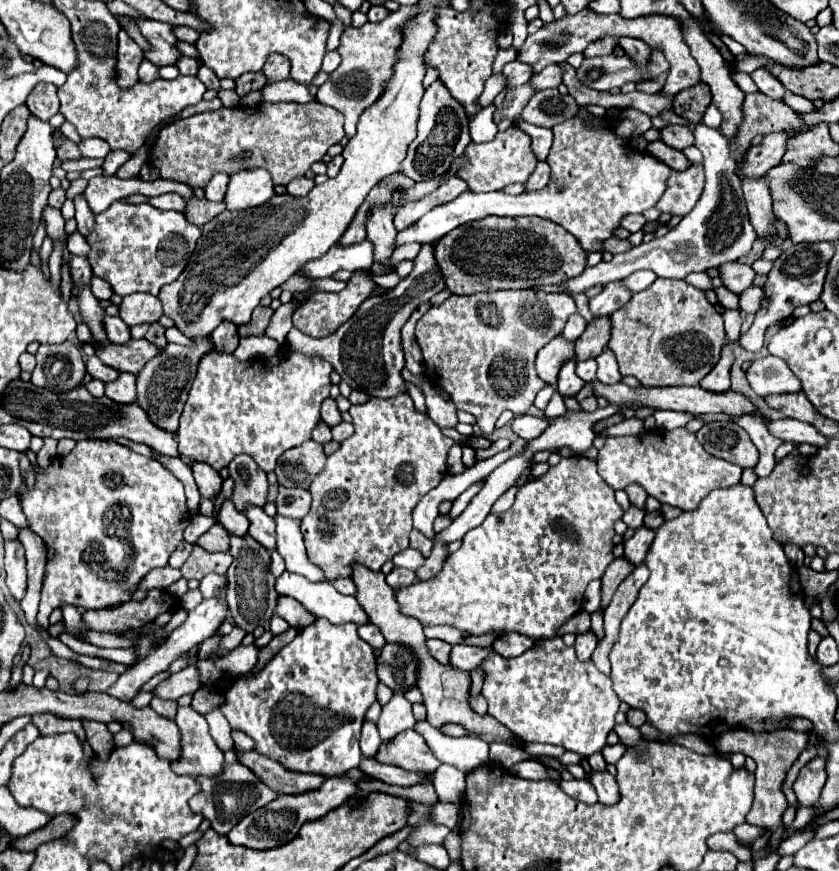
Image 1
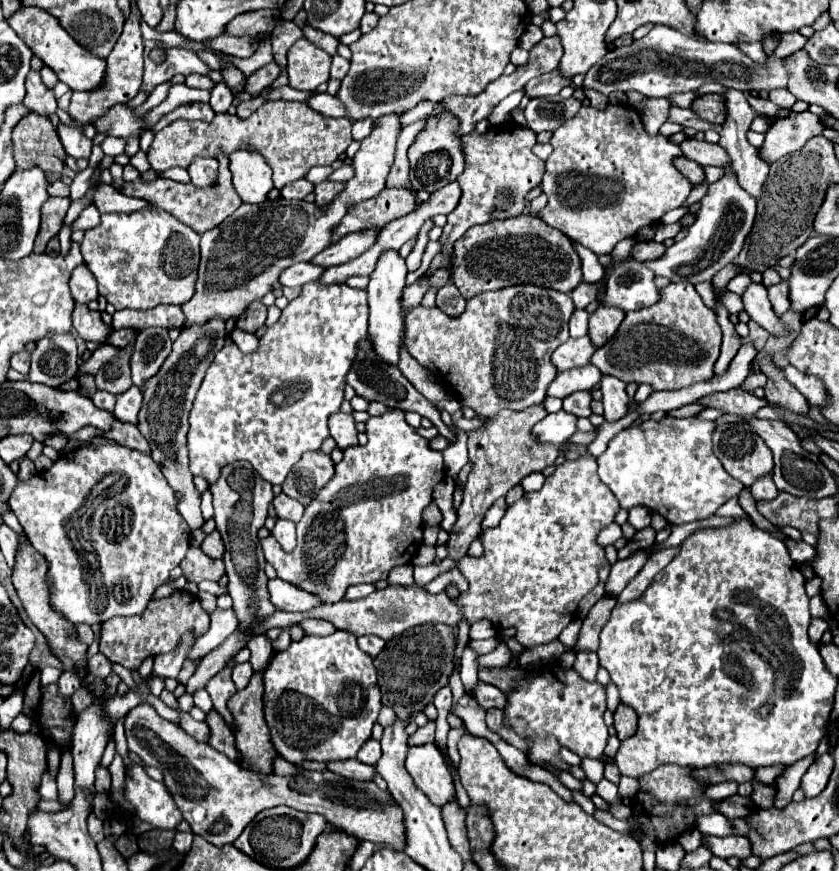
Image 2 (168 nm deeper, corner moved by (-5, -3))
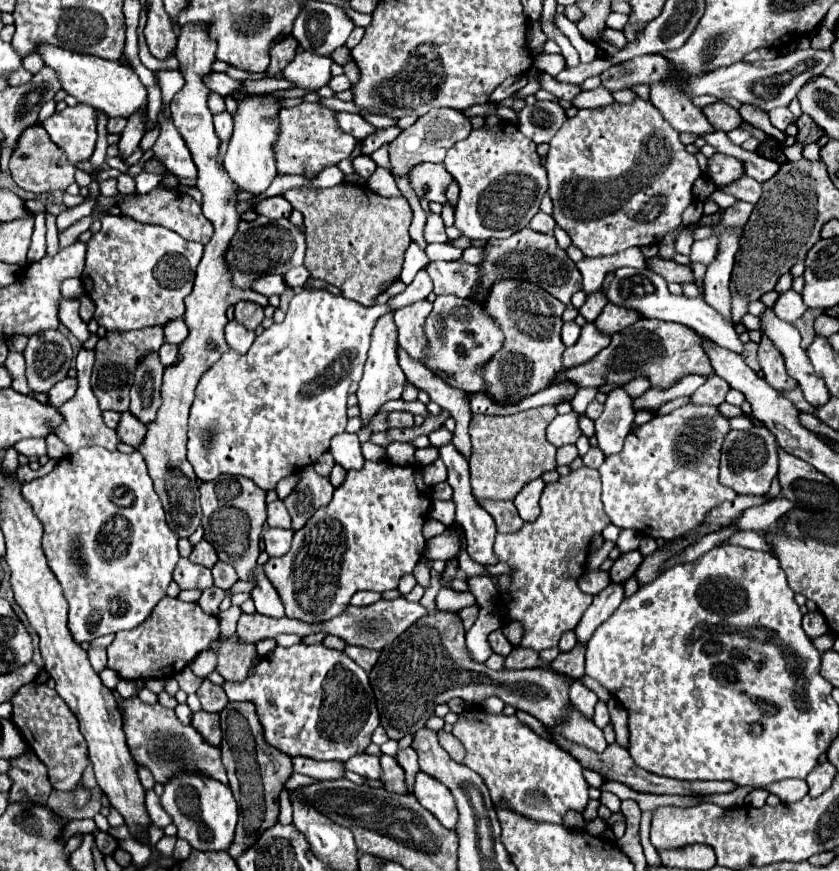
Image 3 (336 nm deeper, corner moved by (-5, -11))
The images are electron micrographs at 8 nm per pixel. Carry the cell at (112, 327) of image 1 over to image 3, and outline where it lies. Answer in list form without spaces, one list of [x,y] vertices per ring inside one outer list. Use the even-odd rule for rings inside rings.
[[[64,298],[62,304],[60,304],[58,318],[60,318],[60,322],[62,322],[80,342],[86,342],[88,336],[90,336],[90,332],[88,332],[88,324],[80,318],[78,310],[80,310],[80,302],[78,302],[78,300],[66,300],[66,298]]]

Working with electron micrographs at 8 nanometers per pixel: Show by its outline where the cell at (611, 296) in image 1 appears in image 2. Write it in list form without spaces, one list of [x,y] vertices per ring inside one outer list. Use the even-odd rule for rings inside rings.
[[[624,260],[622,266],[616,266],[606,282],[606,296],[602,304],[606,306],[616,306],[622,310],[640,310],[644,306],[656,304],[660,300],[660,288],[654,284],[654,274],[648,272],[648,268],[642,262],[636,260]]]

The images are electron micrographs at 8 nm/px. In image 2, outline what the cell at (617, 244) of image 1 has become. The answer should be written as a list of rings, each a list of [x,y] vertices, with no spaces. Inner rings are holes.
[[[636,242],[632,248],[632,258],[638,262],[646,262],[646,260],[658,260],[662,258],[662,252],[666,252],[664,244],[658,242]]]

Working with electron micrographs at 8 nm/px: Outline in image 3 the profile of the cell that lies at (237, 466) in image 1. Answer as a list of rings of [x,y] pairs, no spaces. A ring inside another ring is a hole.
[[[220,476],[216,480],[204,482],[200,486],[202,504],[202,526],[206,530],[204,538],[214,546],[218,558],[234,566],[238,580],[250,580],[252,570],[258,566],[256,558],[260,554],[258,542],[260,532],[266,522],[266,492],[258,488],[250,478],[244,476]]]

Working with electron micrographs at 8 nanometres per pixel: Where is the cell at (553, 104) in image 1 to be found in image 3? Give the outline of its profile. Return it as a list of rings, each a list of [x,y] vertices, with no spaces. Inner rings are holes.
[[[538,100],[532,106],[524,106],[518,114],[518,128],[532,142],[550,142],[560,126],[566,122],[566,110],[558,102]]]

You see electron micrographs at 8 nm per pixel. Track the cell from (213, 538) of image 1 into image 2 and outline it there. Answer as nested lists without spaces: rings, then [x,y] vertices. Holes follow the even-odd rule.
[[[214,530],[212,534],[208,534],[206,538],[204,538],[204,542],[200,544],[200,550],[204,552],[204,554],[208,554],[210,558],[222,558],[224,556],[224,544],[222,544],[222,538],[220,538],[220,534]]]

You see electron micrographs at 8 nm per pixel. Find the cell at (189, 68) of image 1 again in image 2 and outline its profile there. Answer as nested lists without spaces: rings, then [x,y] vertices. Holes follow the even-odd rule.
[[[190,74],[186,78],[186,84],[192,86],[192,88],[206,88],[206,90],[214,88],[214,82],[208,76],[200,76],[200,74]]]

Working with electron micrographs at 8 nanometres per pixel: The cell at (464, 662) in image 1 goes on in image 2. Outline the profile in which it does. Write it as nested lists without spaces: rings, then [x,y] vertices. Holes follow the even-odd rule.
[[[498,644],[498,648],[486,656],[480,656],[478,658],[478,664],[482,666],[494,666],[494,668],[500,668],[500,666],[508,666],[512,660],[512,652],[508,650],[506,644]]]

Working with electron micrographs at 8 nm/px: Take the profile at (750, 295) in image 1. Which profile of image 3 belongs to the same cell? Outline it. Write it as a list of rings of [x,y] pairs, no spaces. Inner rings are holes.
[[[788,290],[788,292],[782,292],[772,308],[776,312],[776,316],[784,322],[794,322],[798,320],[804,312],[806,312],[806,306],[802,304],[802,298],[798,292],[794,290]]]

